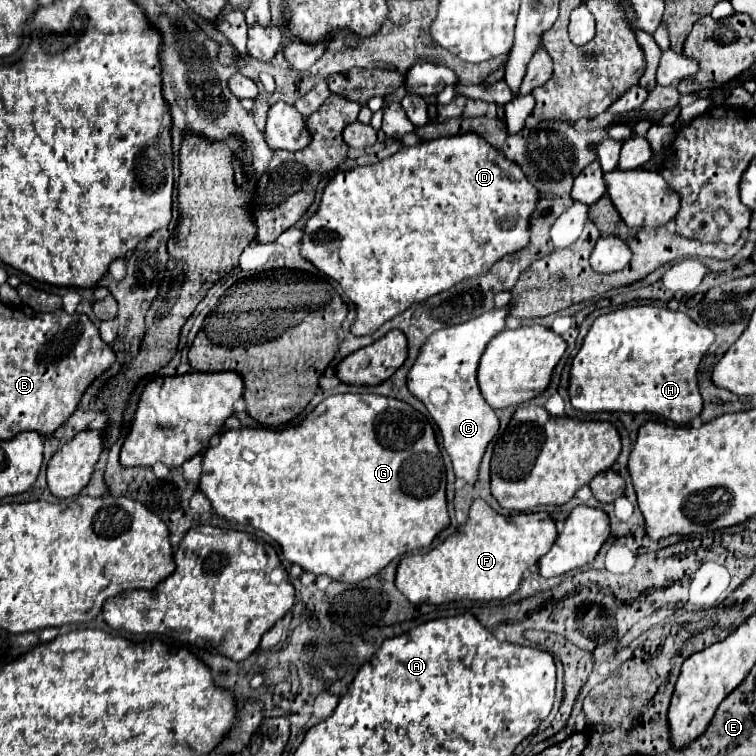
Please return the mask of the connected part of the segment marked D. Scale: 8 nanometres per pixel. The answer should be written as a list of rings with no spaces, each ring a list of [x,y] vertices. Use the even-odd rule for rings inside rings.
[[[463,132],[463,134],[455,134],[455,136],[447,136],[447,138],[435,138],[429,142],[421,142],[417,146],[405,146],[399,152],[395,152],[393,156],[389,156],[377,164],[357,166],[353,170],[335,174],[329,180],[329,184],[325,186],[319,210],[315,212],[315,216],[311,216],[307,220],[305,234],[301,240],[301,254],[309,262],[313,262],[313,266],[317,270],[325,272],[329,278],[333,278],[341,284],[341,288],[347,292],[347,296],[357,306],[357,318],[351,326],[351,332],[355,336],[367,336],[367,334],[373,334],[377,328],[381,328],[383,322],[387,322],[387,320],[395,318],[397,314],[401,314],[403,310],[407,310],[411,304],[423,302],[427,298],[455,286],[457,282],[461,282],[465,278],[487,274],[497,260],[501,260],[507,254],[523,250],[529,244],[529,226],[531,226],[529,220],[533,216],[537,200],[539,200],[539,190],[523,176],[523,170],[519,168],[519,164],[515,164],[513,160],[507,160],[503,156],[503,152],[493,148],[477,132]]]

